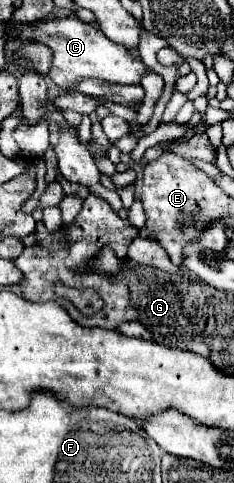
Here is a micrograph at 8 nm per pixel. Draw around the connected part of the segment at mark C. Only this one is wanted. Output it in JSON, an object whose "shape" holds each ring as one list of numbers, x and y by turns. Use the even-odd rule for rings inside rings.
{"shape":[[77,16,49,20,37,26,19,26,17,38,45,42,53,48,53,66,49,70,49,78,63,90,71,90,73,84,85,78,97,78,115,84,141,84,141,78,149,72,139,56,133,56,125,46,111,42,105,38,105,34,101,34,101,30,95,30,91,24,81,22]]}

